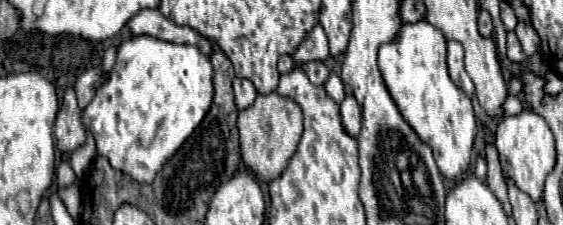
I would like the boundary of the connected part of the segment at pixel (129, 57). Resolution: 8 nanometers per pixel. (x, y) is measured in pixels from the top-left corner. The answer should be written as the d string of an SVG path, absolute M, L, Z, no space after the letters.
M148 36L122 42L112 74L96 89L94 100L84 110L98 156L106 156L112 168L138 182L152 182L164 162L204 120L214 94L212 74L210 58L198 46L180 46Z

